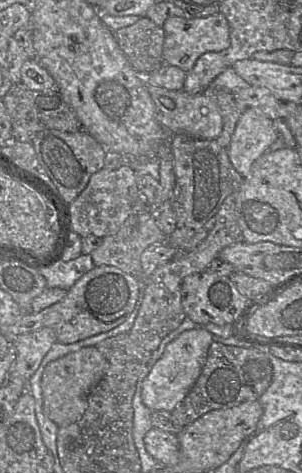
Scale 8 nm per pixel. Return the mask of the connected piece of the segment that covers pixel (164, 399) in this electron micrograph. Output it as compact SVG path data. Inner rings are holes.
M203 328L190 329L179 334L164 349L159 360L143 380L141 399L151 411L172 412L183 401L201 374L213 334Z

